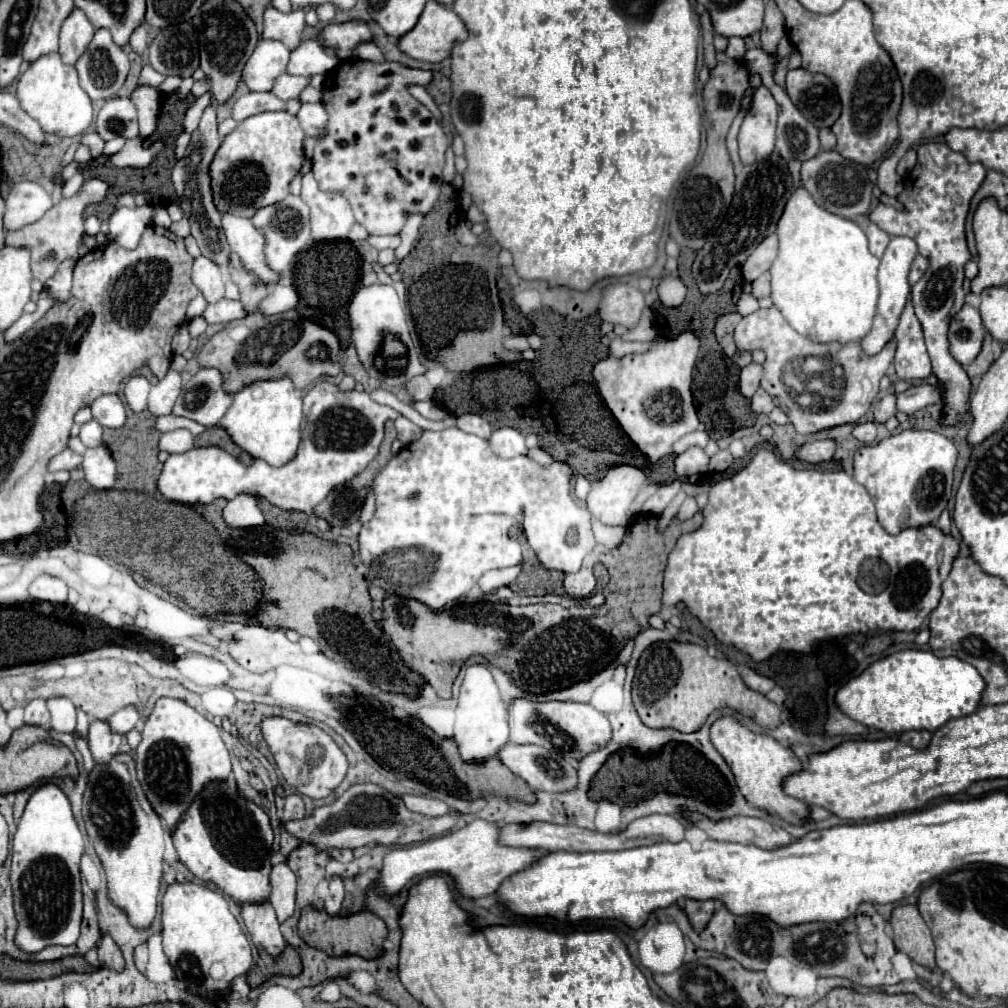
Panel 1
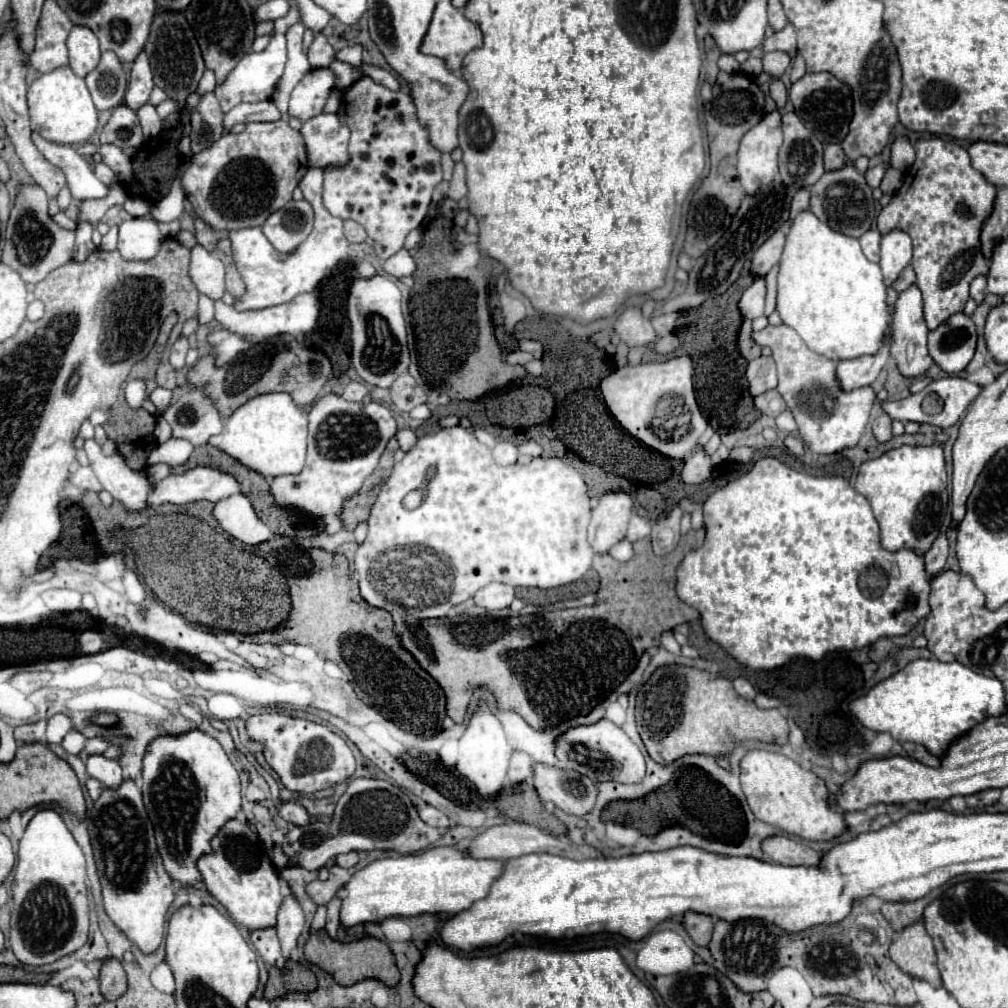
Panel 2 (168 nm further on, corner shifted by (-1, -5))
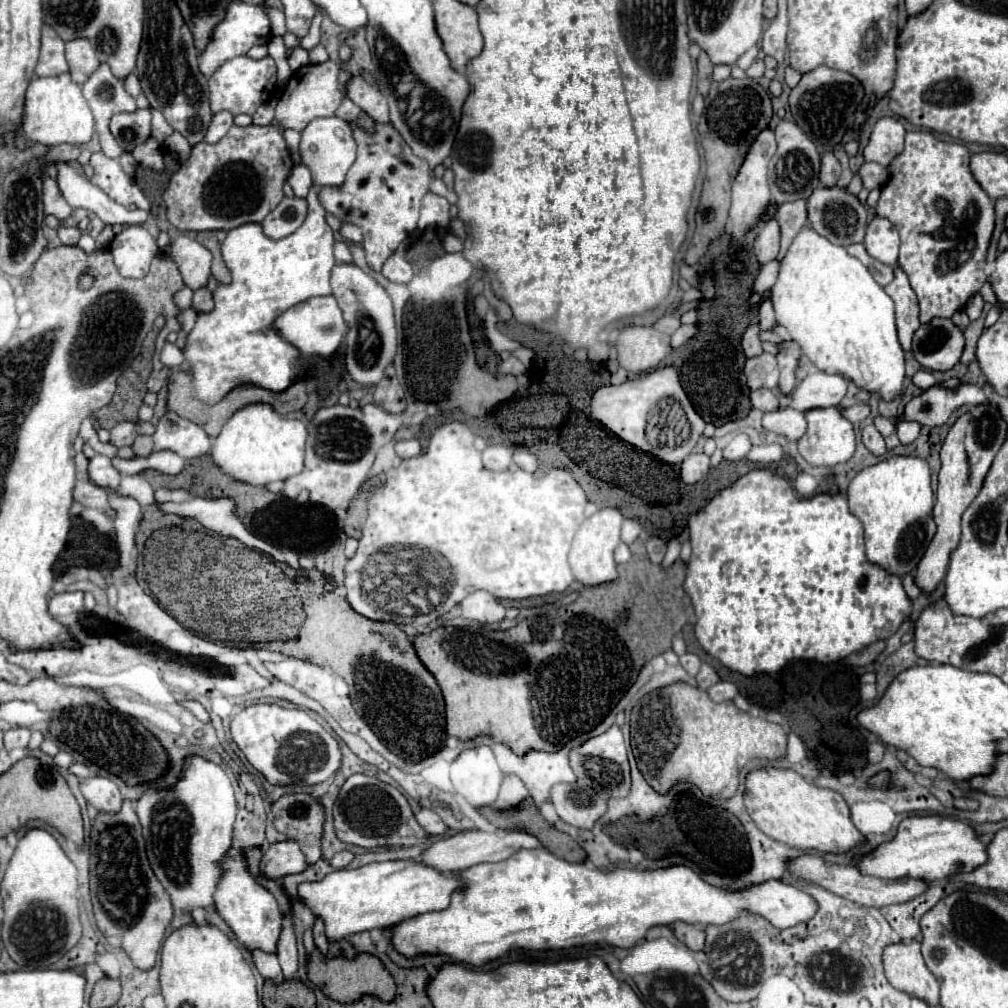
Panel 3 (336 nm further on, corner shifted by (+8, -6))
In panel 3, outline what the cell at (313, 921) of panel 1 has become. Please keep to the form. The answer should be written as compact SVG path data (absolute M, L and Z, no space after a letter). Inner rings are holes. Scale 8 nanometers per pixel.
M315 948L309 962L307 962L307 976L317 988L323 990L325 996L329 996L329 998L333 998L337 1002L355 1002L365 994L371 994L371 996L381 998L383 1002L389 1002L395 996L393 976L385 970L383 962L377 956L365 954L365 952L357 954L353 960L347 960L343 956L323 958L323 954Z

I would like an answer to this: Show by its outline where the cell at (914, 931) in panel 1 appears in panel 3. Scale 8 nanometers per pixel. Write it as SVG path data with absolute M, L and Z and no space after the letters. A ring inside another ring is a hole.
M903 940L889 944L883 952L885 976L891 986L917 996L927 1004L939 1002L937 980L931 970L925 966L921 956L921 944L917 940Z

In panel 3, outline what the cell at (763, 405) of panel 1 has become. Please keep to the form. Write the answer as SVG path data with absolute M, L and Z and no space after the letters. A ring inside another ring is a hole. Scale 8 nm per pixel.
M759 388L759 390L751 392L751 404L753 404L753 408L757 408L761 412L771 412L771 410L779 408L779 398L777 398L775 390Z

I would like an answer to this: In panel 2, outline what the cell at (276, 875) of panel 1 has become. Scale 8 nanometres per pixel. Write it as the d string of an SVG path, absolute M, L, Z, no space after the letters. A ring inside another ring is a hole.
M294 895L286 897L282 903L282 909L278 911L278 939L282 945L282 953L286 959L290 959L290 951L296 949L298 937L304 929L304 913L298 901L294 901Z

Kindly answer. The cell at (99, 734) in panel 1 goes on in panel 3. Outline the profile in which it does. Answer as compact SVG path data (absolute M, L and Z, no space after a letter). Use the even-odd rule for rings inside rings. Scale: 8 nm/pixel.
M111 774L96 775L79 784L83 796L87 802L91 802L97 810L105 812L117 812L121 808L121 792L117 788L117 782L111 778Z

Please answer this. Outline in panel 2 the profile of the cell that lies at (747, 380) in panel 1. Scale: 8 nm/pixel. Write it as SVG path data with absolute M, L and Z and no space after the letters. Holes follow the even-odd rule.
M756 357L748 363L746 377L750 381L750 395L756 397L770 389L776 389L776 363L772 357Z

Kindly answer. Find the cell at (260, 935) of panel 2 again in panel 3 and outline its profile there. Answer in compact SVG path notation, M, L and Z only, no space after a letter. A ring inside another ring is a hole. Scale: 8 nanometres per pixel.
M253 950L253 962L259 970L259 974L263 978L269 978L273 982L283 982L283 974L281 974L281 966L279 966L279 960L275 954L269 954L269 952L263 952L263 950Z

